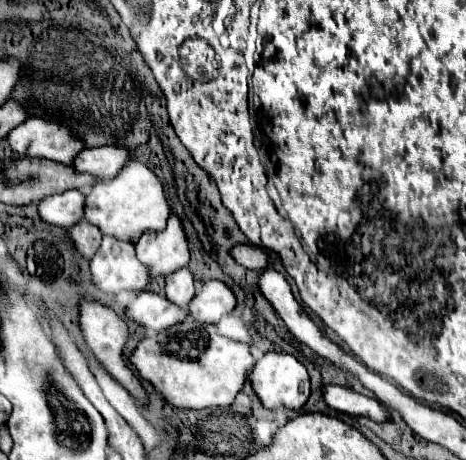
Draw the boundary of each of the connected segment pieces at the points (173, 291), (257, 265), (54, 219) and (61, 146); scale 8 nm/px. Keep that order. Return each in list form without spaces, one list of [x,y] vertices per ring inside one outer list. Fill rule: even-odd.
[[[189,267],[177,269],[177,273],[169,273],[169,277],[165,277],[165,281],[167,281],[165,295],[173,303],[187,307],[195,295],[195,281],[193,281],[193,273],[189,273]]]
[[[235,245],[231,253],[233,253],[235,261],[241,263],[243,267],[247,267],[247,269],[265,271],[269,267],[269,255],[261,247],[255,247],[255,245]]]
[[[65,191],[53,197],[45,197],[39,203],[39,213],[43,221],[61,227],[73,227],[85,217],[85,195],[81,191]]]
[[[31,117],[9,133],[9,147],[19,155],[45,157],[71,165],[73,157],[85,149],[85,143],[69,129],[69,125]]]

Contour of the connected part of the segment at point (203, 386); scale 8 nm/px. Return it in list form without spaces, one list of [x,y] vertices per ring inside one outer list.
[[[187,319],[143,339],[133,351],[131,363],[137,367],[141,379],[151,381],[163,393],[167,403],[181,409],[205,409],[231,405],[243,389],[255,359],[251,345],[219,335],[215,325],[191,325]]]

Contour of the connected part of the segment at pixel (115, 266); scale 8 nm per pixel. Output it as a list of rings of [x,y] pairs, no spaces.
[[[103,237],[99,251],[91,259],[93,283],[117,295],[123,289],[145,289],[149,285],[149,269],[135,257],[135,247],[117,237]]]

